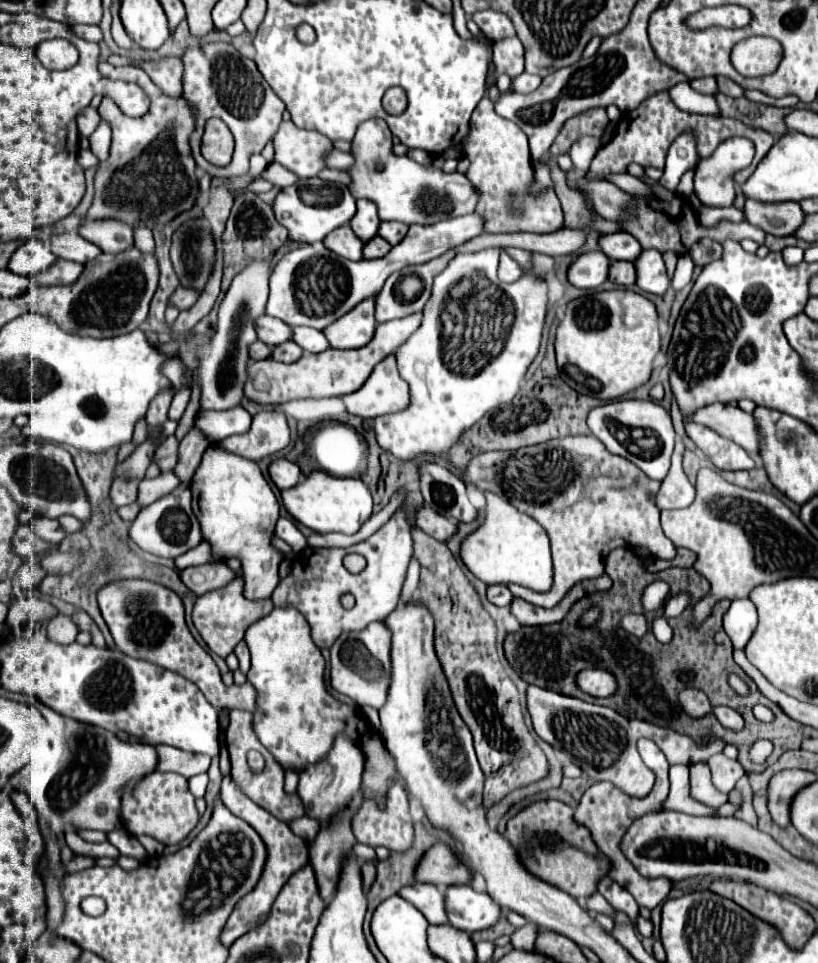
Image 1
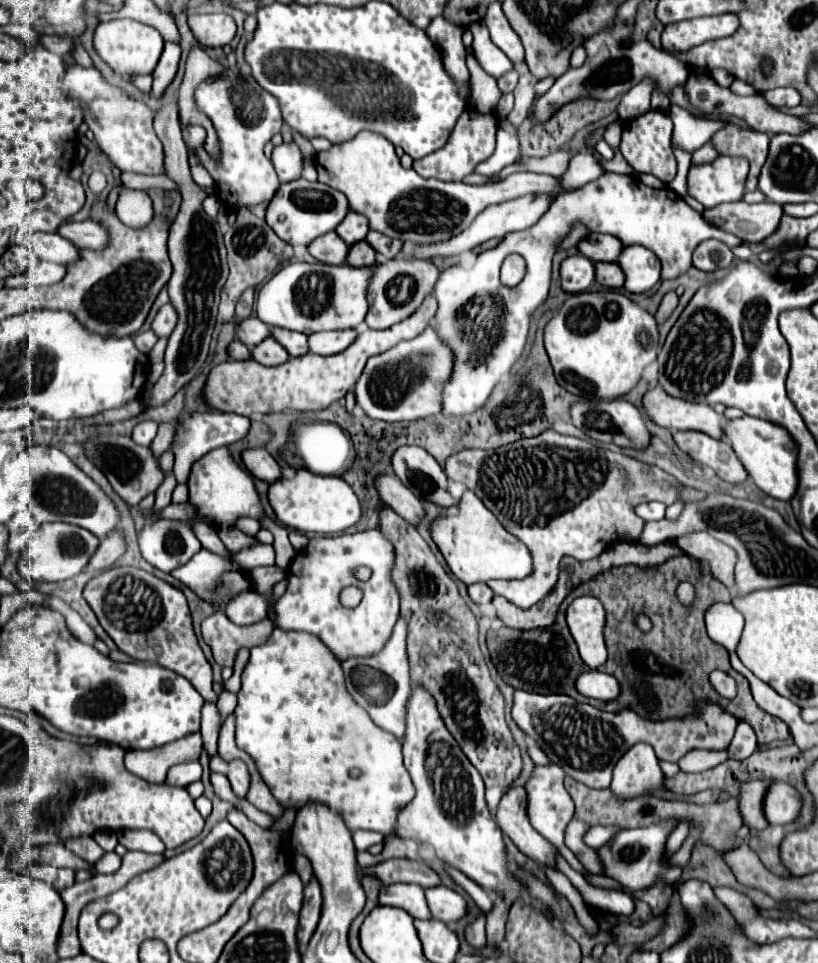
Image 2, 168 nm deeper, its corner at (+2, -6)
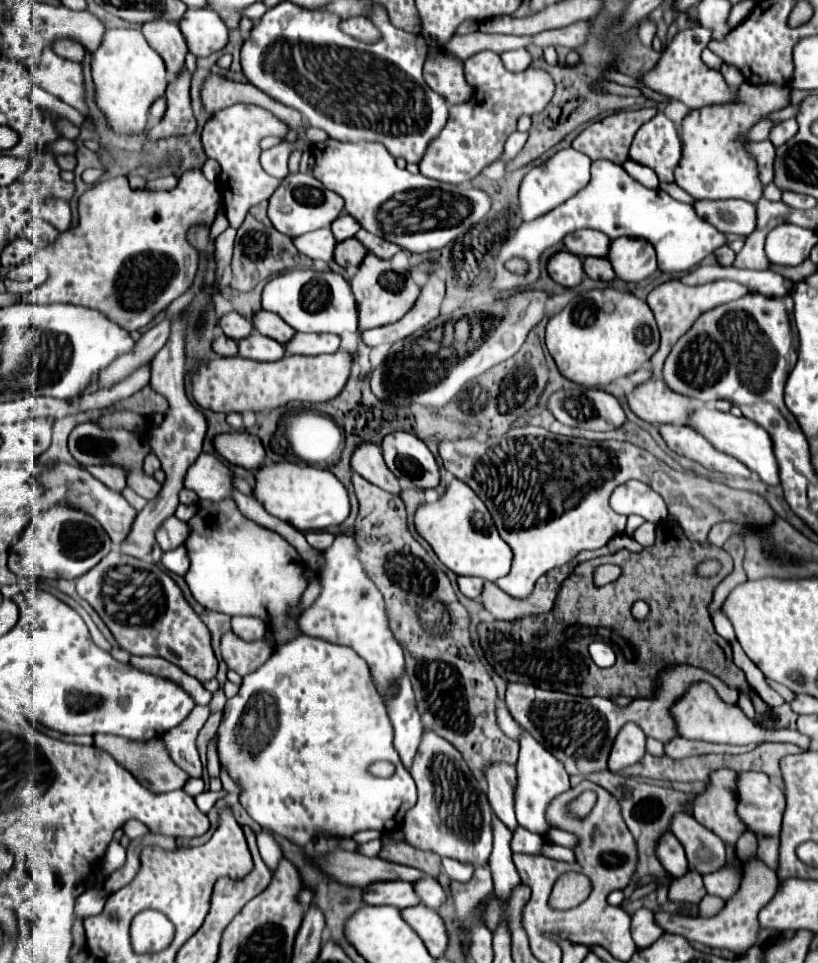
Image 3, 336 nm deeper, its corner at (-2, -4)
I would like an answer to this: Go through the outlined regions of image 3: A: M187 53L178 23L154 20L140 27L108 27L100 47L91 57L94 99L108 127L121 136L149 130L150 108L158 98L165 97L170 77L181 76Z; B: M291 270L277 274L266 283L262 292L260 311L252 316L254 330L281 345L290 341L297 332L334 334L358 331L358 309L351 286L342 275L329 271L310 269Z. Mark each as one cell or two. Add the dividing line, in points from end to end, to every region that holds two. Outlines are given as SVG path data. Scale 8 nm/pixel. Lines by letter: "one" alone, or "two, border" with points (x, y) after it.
A: two, border (140, 27), (141, 34), (149, 46), (161, 58), (166, 72), (170, 76)
B: two, border (261, 309), (264, 308), (275, 312), (297, 331)

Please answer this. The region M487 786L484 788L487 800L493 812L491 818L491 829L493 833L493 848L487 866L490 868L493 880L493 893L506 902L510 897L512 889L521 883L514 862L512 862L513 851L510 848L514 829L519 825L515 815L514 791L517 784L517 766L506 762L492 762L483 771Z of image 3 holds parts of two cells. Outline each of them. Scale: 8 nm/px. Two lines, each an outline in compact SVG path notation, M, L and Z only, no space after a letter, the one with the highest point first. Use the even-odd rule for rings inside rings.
M492 762L483 771L487 786L484 788L493 814L502 820L512 832L519 825L515 815L514 791L517 784L517 766L506 762Z
M492 815L491 829L493 833L493 848L487 866L490 868L493 880L493 893L506 902L510 897L512 889L521 883L514 862L512 862L513 851L510 848L513 832L503 824L502 820Z

